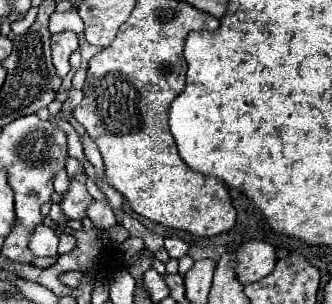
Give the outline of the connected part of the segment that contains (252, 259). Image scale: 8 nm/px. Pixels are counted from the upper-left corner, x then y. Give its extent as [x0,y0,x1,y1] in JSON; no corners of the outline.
[234,241,276,285]

